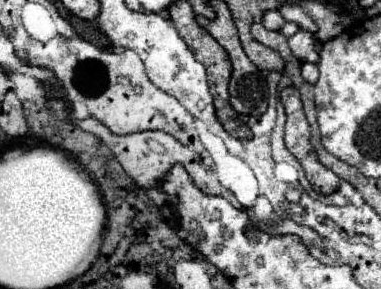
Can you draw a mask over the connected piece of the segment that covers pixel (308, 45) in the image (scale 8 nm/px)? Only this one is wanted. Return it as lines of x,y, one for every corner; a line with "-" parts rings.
298,30
292,38
288,38
288,44
290,44
290,50
292,50
292,54
296,58
300,58
302,62
314,62
314,64
318,64
320,56
318,56
316,40
314,40
312,32

